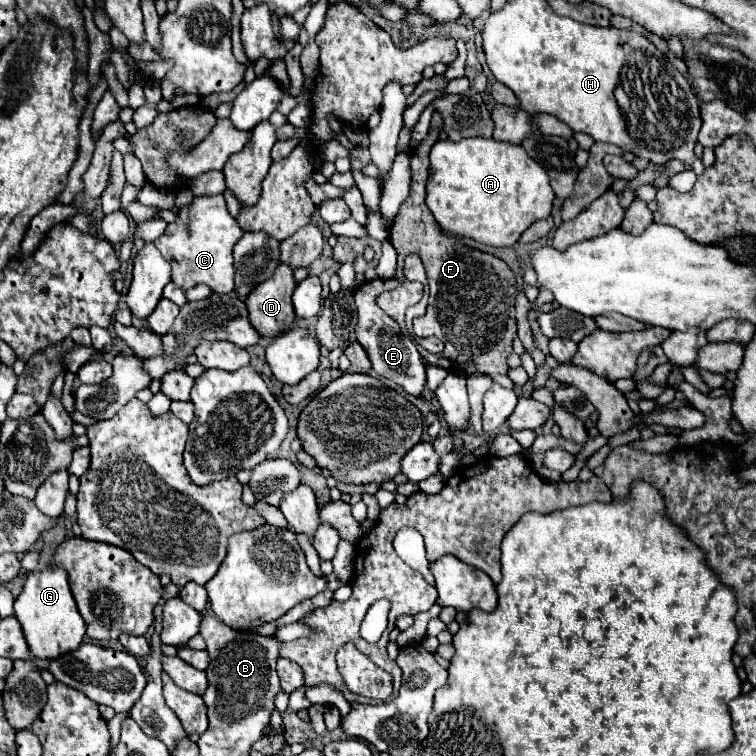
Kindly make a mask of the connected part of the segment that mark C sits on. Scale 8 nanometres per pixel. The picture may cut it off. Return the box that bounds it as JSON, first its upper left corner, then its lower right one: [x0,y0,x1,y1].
[154,195,242,293]

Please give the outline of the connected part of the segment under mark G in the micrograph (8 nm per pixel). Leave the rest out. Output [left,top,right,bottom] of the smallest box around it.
[14,567,86,659]

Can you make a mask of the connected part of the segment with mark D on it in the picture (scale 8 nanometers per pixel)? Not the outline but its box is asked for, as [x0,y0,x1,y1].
[248,263,296,337]

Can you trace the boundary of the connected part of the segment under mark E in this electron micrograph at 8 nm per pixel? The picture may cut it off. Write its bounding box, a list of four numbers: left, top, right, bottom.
[354,279,426,395]

